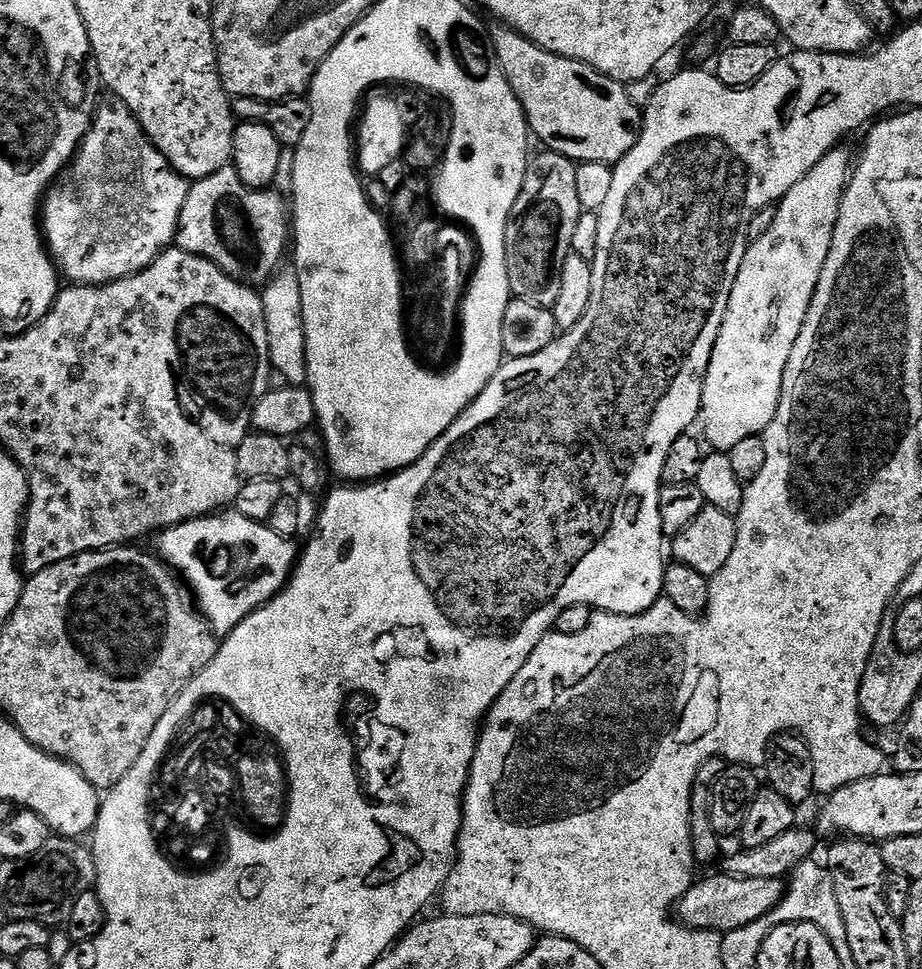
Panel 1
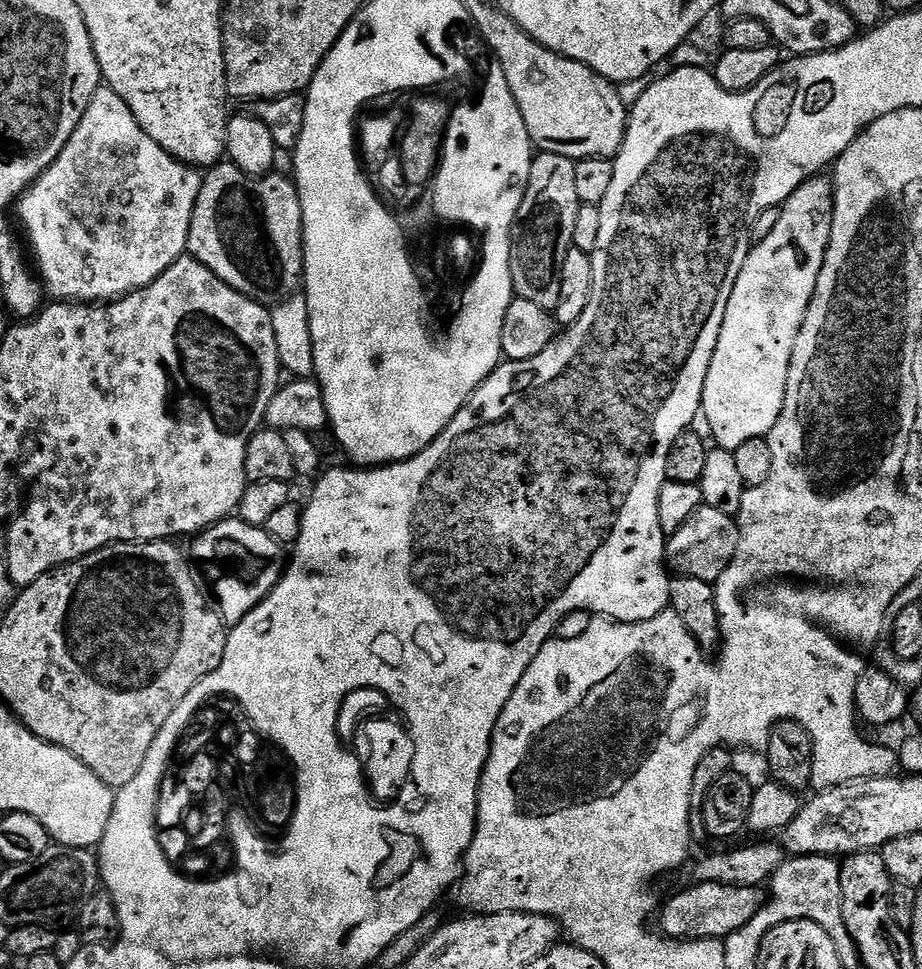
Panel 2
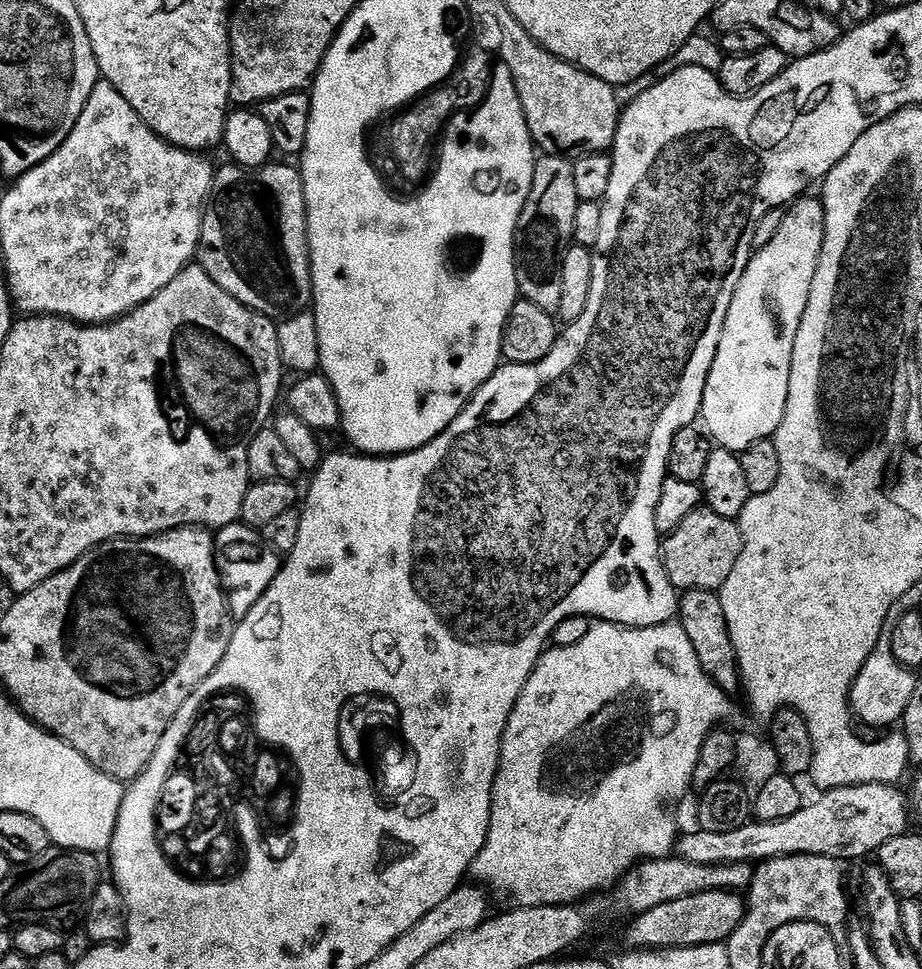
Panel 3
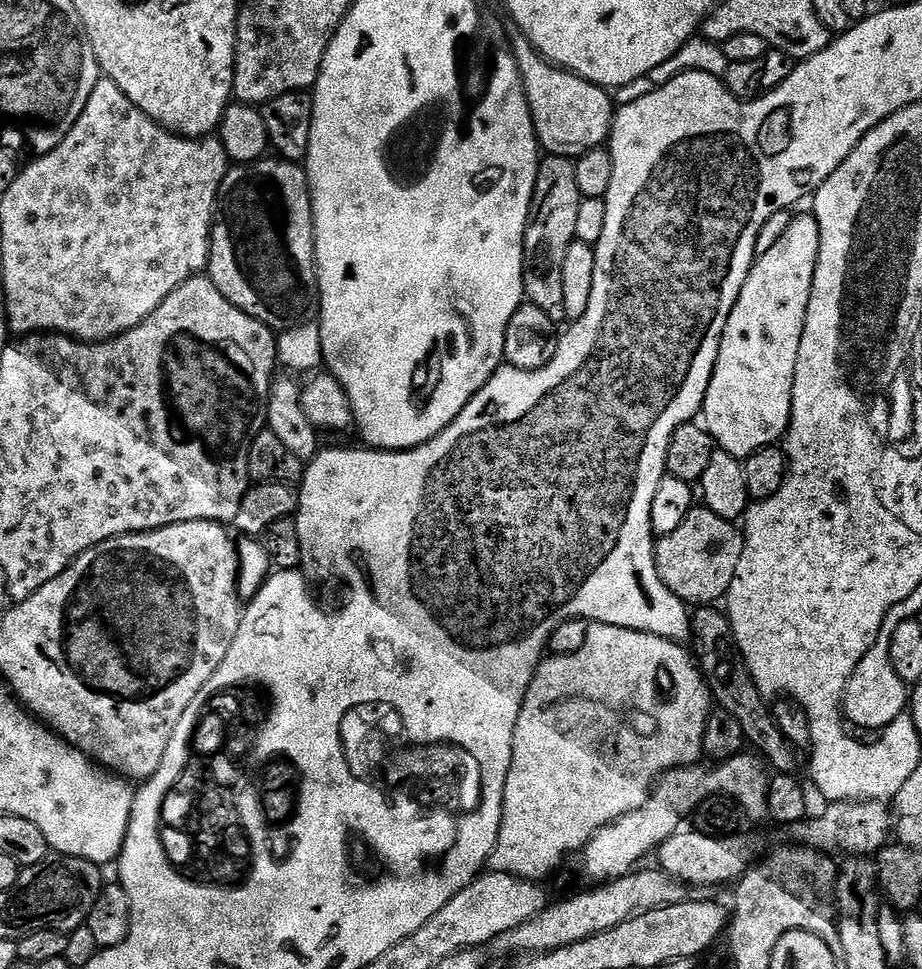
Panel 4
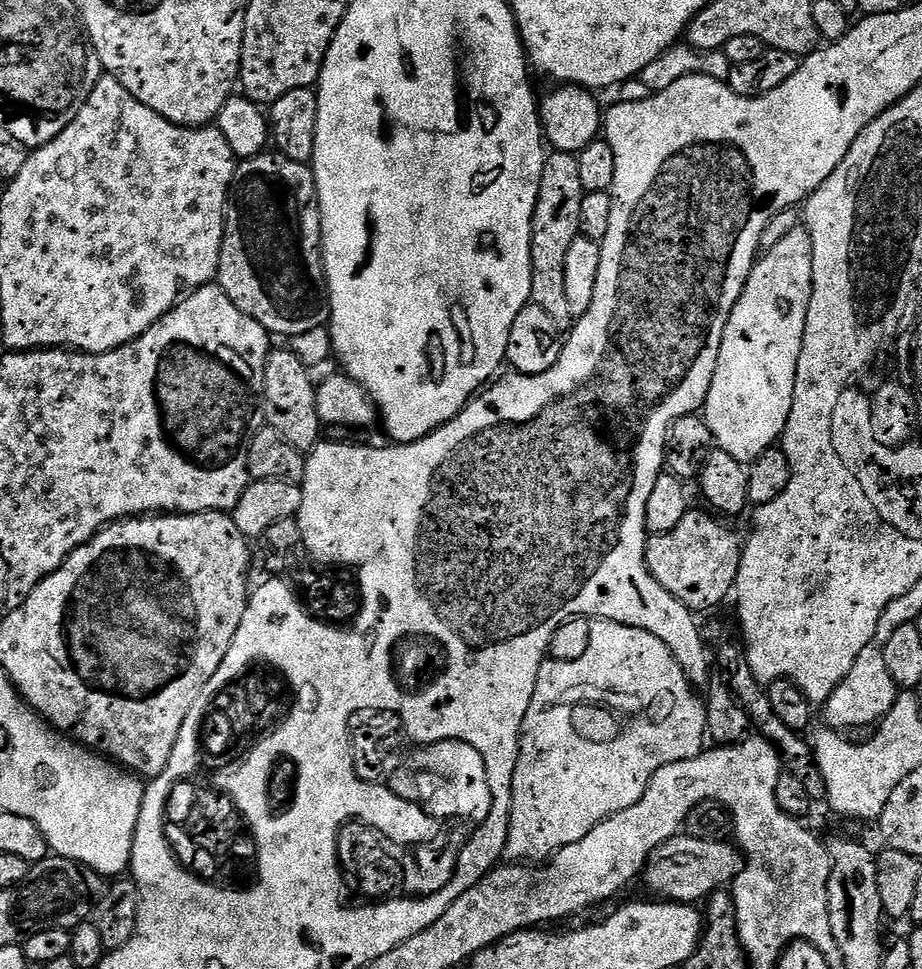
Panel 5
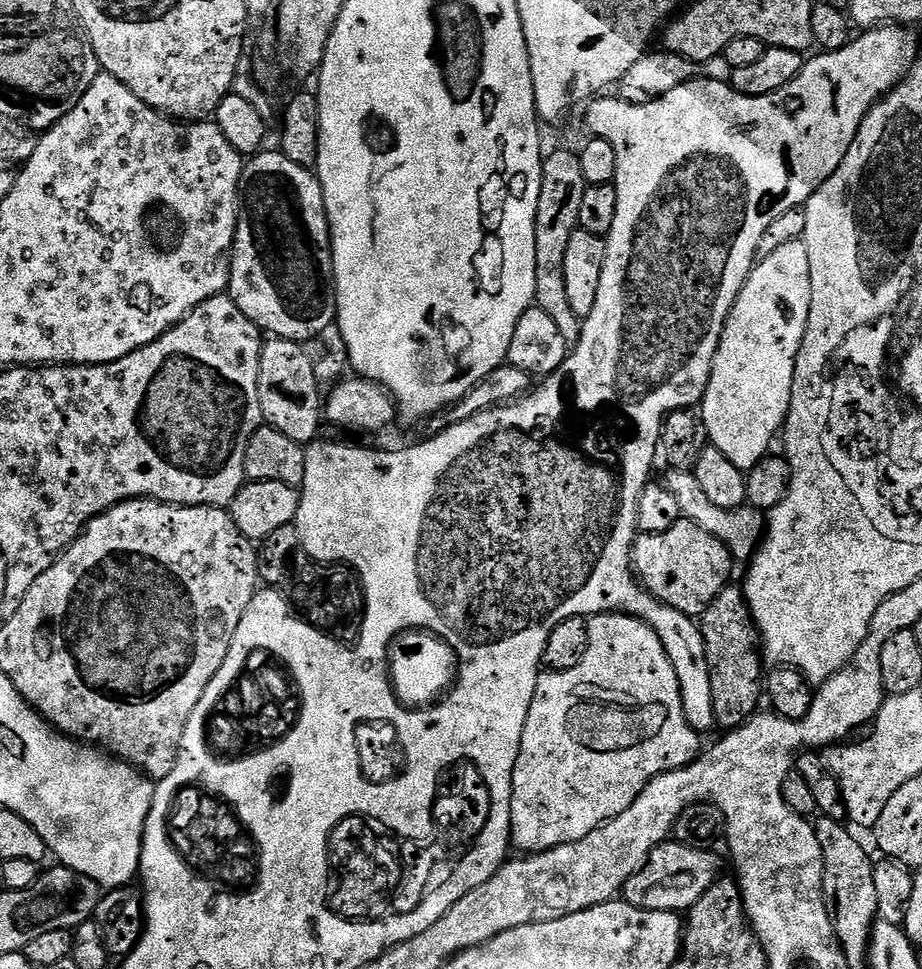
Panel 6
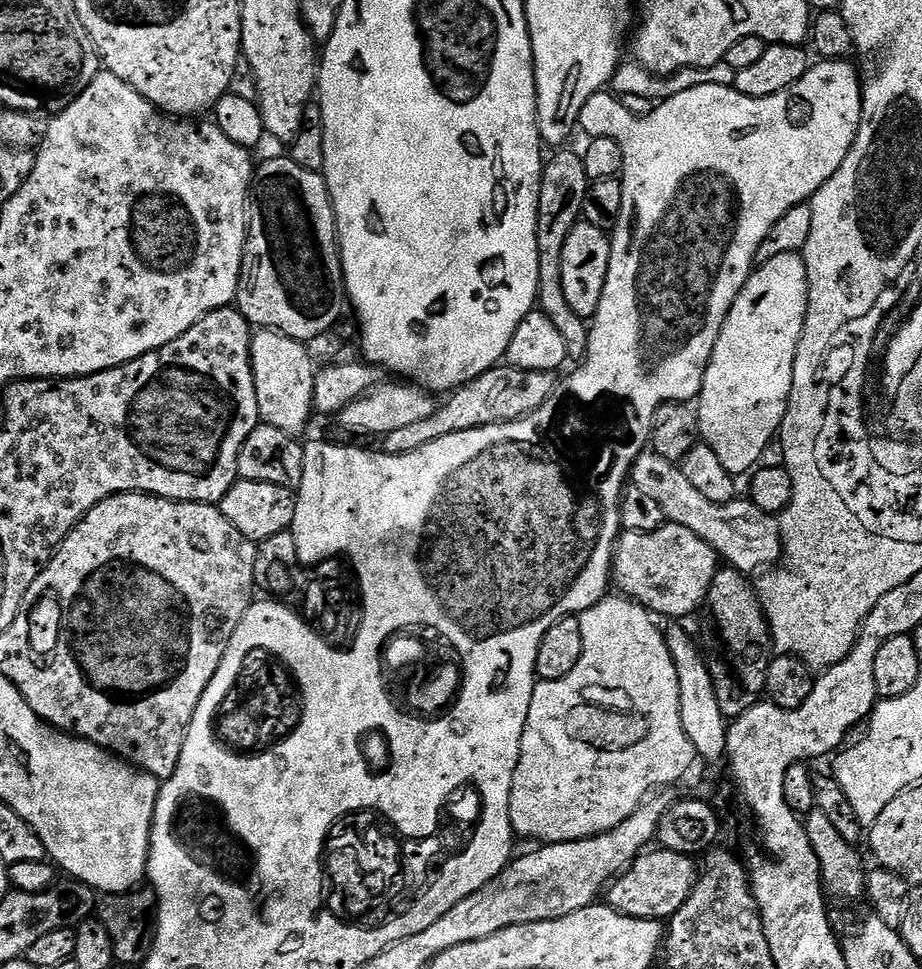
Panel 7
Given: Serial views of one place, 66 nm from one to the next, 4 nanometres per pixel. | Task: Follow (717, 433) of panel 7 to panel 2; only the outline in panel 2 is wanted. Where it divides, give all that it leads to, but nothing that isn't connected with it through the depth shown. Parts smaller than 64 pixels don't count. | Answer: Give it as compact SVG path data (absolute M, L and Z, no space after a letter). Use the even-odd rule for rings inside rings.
M823 175L812 177L780 205L778 223L766 238L755 241L749 248L738 282L734 282L730 302L726 302L726 318L706 374L702 405L703 419L708 419L708 428L719 447L734 450L742 446L742 442L750 442L750 438L767 437L774 422L778 422L778 414L782 414L794 342L798 342L806 310L814 298L834 222L834 184L831 179L824 179Z

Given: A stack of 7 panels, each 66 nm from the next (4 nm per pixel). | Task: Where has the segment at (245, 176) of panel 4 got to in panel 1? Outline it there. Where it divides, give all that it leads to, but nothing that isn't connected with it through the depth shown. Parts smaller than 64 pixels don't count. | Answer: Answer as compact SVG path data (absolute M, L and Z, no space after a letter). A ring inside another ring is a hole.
M229 166L218 170L218 174L210 174L210 178L195 181L186 194L186 206L182 206L182 214L176 227L175 247L186 250L190 254L198 254L214 266L218 266L228 276L241 280L249 286L263 286L281 271L284 255L290 252L290 204L267 188L251 188L242 182L235 167Z

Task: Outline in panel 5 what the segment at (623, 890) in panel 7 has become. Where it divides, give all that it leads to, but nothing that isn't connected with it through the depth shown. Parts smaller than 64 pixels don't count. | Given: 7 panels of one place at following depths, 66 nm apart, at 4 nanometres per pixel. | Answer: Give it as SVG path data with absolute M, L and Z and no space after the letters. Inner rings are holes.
M677 834L665 844L659 844L652 852L644 866L642 881L650 891L657 892L660 895L657 897L665 901L695 905L731 885L732 879L740 873L741 863L741 853L731 843L699 840L687 834Z

